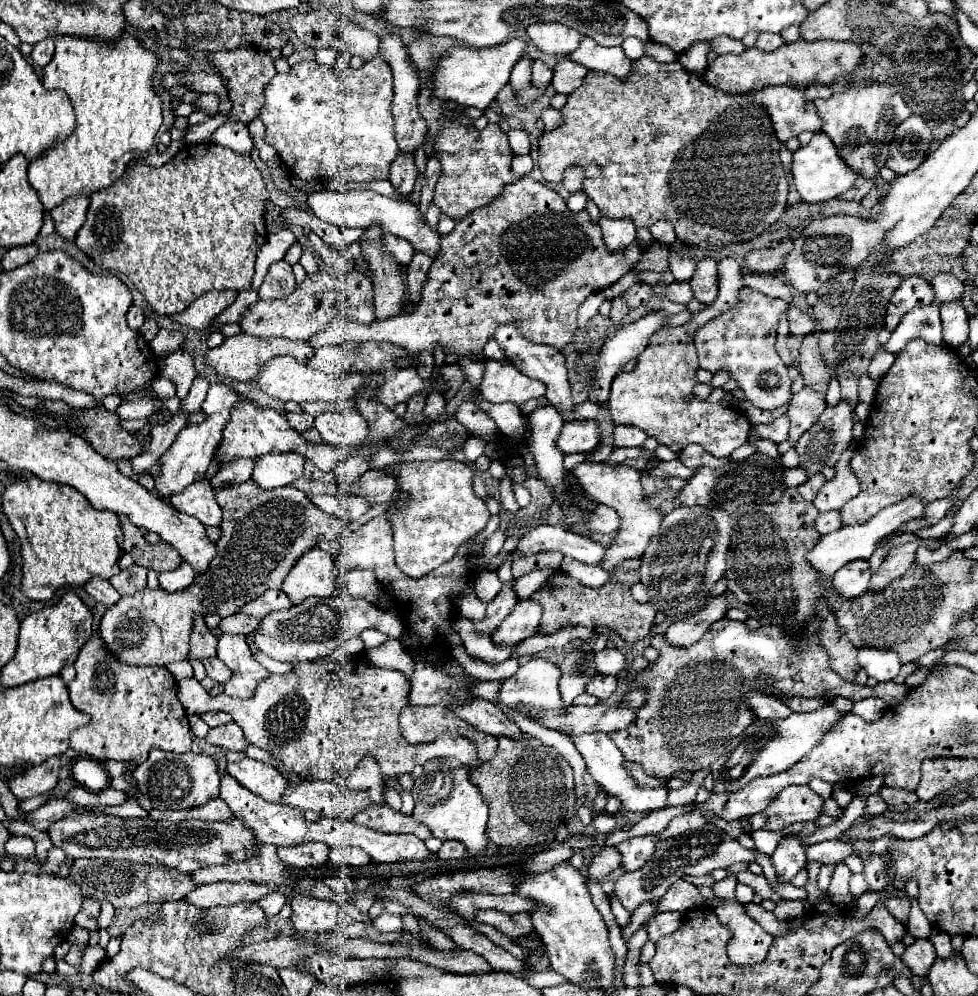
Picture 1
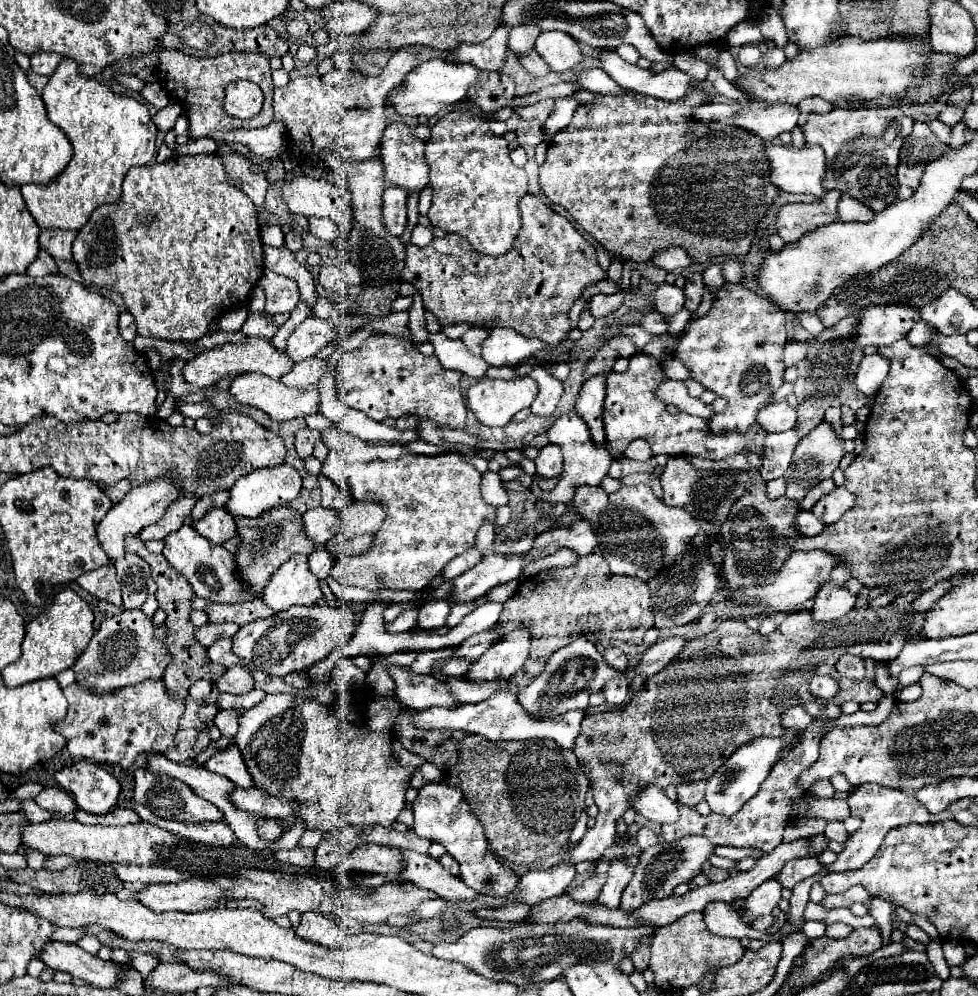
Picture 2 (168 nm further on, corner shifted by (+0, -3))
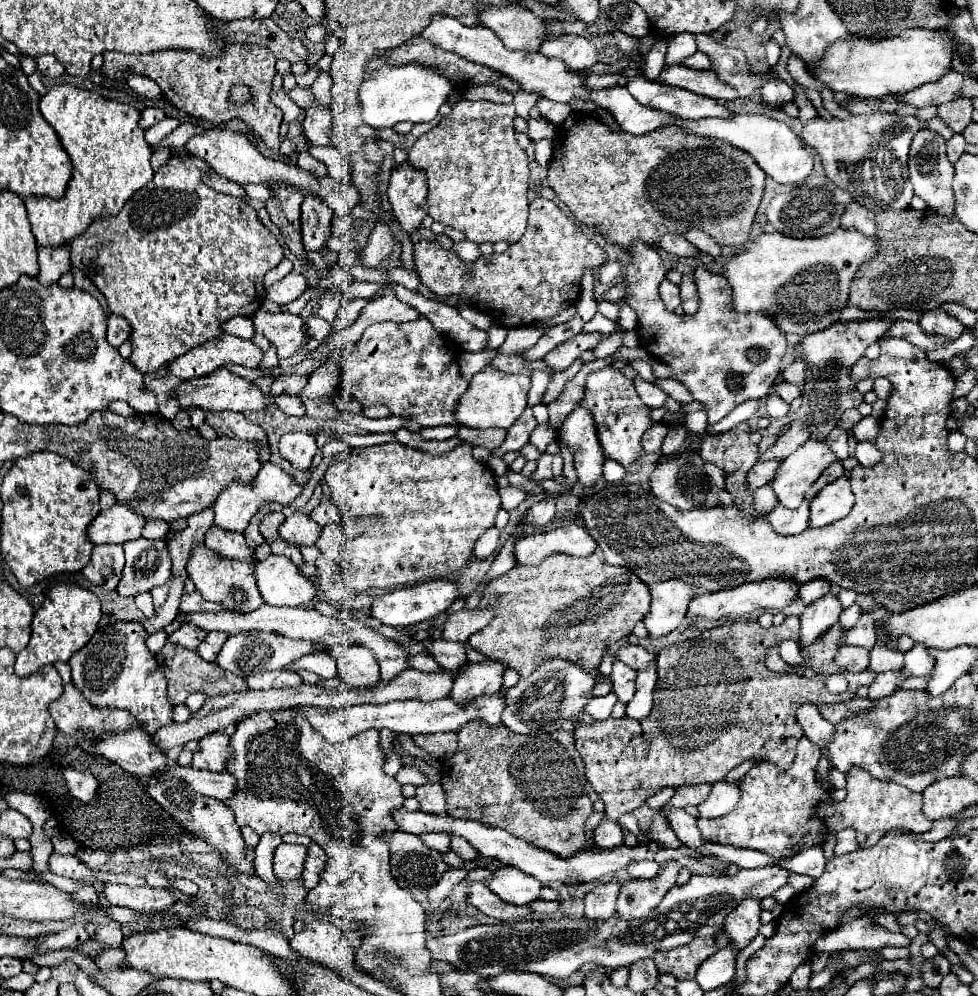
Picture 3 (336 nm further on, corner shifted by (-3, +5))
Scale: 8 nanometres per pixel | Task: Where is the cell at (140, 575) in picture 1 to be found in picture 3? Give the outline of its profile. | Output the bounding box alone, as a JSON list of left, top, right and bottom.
[118,539,170,597]

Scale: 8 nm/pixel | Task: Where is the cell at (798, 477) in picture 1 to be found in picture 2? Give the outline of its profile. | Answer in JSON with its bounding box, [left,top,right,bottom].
[767,479,787,499]

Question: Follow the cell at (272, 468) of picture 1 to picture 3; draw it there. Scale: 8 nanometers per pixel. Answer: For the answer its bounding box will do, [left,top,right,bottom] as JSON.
[214,461,302,531]

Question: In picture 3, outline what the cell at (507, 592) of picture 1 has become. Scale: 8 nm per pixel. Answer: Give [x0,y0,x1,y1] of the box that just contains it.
[428,639,466,671]

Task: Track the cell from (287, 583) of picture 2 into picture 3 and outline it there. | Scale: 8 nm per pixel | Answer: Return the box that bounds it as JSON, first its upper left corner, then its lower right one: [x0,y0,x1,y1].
[256,553,316,607]

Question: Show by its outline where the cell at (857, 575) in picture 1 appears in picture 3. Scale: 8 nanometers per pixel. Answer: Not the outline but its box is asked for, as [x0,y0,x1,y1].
[800,593,842,645]

